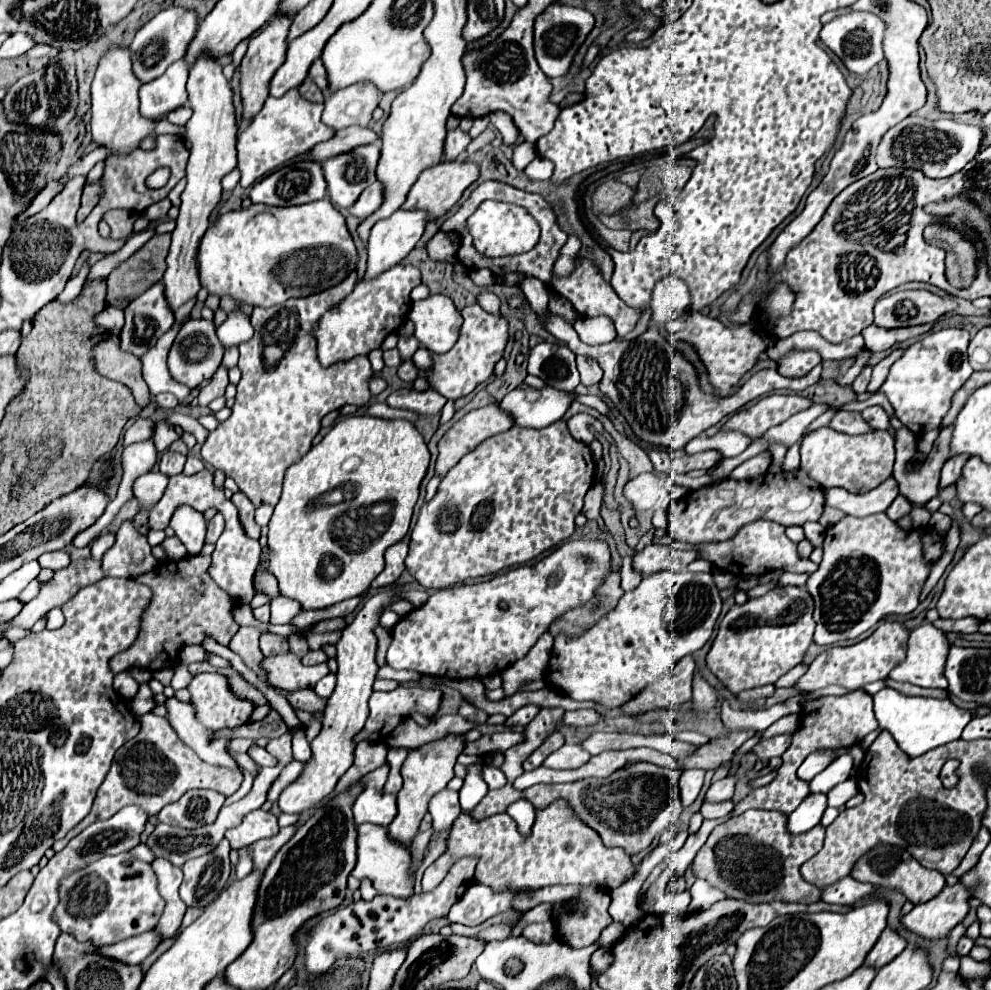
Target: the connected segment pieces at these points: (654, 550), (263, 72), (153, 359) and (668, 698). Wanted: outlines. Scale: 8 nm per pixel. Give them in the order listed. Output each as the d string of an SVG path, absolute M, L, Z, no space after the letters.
M647 545L641 553L633 557L633 567L643 575L651 575L657 571L683 571L691 561L699 557L697 549L689 551L675 551L669 545Z
M275 17L273 21L269 21L269 25L263 31L253 35L249 41L249 49L239 67L239 73L241 73L239 91L241 91L241 105L243 105L241 119L243 121L251 121L261 111L261 105L269 97L269 81L273 73L279 69L279 65L285 61L285 51L287 51L285 37L287 37L289 25L291 25L289 17Z
M177 327L169 329L169 333L165 333L153 345L153 349L149 349L149 353L145 353L145 357L141 357L141 361L143 361L145 381L149 383L149 389L153 395L167 391L167 393L173 393L179 401L185 401L191 395L191 389L177 383L167 371L167 353L169 353L169 347L171 347L177 331L179 331Z
M687 655L671 671L663 673L659 679L645 687L641 695L623 705L623 711L629 715L639 715L649 709L669 709L681 703L691 701L693 697L693 671L695 663Z

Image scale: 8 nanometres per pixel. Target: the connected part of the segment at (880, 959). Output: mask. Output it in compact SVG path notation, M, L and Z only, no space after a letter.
M889 927L881 933L879 941L875 943L875 947L869 951L867 959L863 965L873 967L873 969L881 969L883 965L891 963L903 949L907 947L905 939L901 939L895 931L891 931Z

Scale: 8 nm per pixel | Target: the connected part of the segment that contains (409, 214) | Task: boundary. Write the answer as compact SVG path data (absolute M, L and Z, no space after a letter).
M397 209L391 217L377 221L371 229L371 237L369 237L369 243L367 243L367 253L369 253L367 271L365 271L361 281L375 279L383 271L391 269L397 263L401 263L409 255L409 251L415 247L415 243L421 239L427 221L429 221L427 215L421 213L421 211L401 211L401 209Z

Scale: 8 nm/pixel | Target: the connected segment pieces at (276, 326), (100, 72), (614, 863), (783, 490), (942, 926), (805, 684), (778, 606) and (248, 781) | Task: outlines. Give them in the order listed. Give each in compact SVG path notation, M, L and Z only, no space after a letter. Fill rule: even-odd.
M357 269L351 271L345 281L321 293L289 299L283 305L267 309L255 307L251 313L255 335L251 341L239 345L239 369L243 371L243 377L237 385L233 415L209 433L201 449L201 457L215 469L225 471L227 477L235 479L239 491L243 491L255 507L261 503L275 505L279 501L285 471L293 463L301 461L301 457L311 449L311 441L319 433L323 415L345 403L353 403L357 407L369 403L371 393L367 389L367 381L373 371L367 355L339 361L329 367L323 367L317 359L315 329L319 319L337 307L353 291L355 283ZM269 343L277 343L283 349L281 359L275 361L273 367L267 367L263 357Z
M111 47L103 59L99 61L91 95L93 95L93 141L99 147L111 149L111 155L129 155L131 151L139 149L141 141L147 137L157 137L161 133L179 133L183 135L185 129L171 125L167 119L151 121L139 115L139 79L131 71L131 55L129 49L123 47Z
M567 799L553 801L553 805L549 805L545 809L535 809L535 823L533 823L529 835L523 835L517 829L517 823L507 813L495 813L487 819L477 821L469 811L463 811L453 823L453 829L451 829L449 839L447 839L445 853L425 869L425 873L421 877L421 891L433 891L445 879L451 865L455 865L463 857L475 857L477 859L475 879L485 883L485 885L493 885L493 889L507 889L507 887L509 889L521 889L521 887L541 889L545 885L555 885L555 883L589 885L593 881L609 883L609 887L615 889L635 873L631 857L621 847L607 847L601 841L599 833L577 817L577 813L567 803Z
M801 471L793 473L765 473L757 479L723 479L719 483L707 485L703 489L691 491L669 509L669 535L675 541L685 541L689 545L727 541L735 537L737 531L757 519L767 519L789 525L803 525L805 521L817 521L823 513L825 497L823 487L817 485L809 475Z
M961 881L953 887L945 887L937 897L927 903L915 905L909 915L901 919L903 927L923 939L939 941L945 939L955 925L963 921L969 911L967 899L971 893L961 885Z
M883 621L867 639L855 643L855 645L833 645L827 651L823 651L811 665L809 671L801 677L797 683L799 691L817 691L829 685L839 685L849 691L855 691L863 685L869 685L873 681L885 679L895 665L899 665L905 657L909 641L909 629L901 621Z
M777 585L767 595L747 599L743 605L735 603L727 611L705 661L711 673L715 673L731 693L769 685L803 661L813 643L813 629L811 593L797 585Z
M239 766L240 771L244 775L243 785L241 785L241 789L237 791L237 793L233 793L231 797L227 797L227 801L225 801L225 805L231 805L231 803L235 803L235 801L239 801L239 799L243 799L249 791L251 791L254 777L247 771Z

